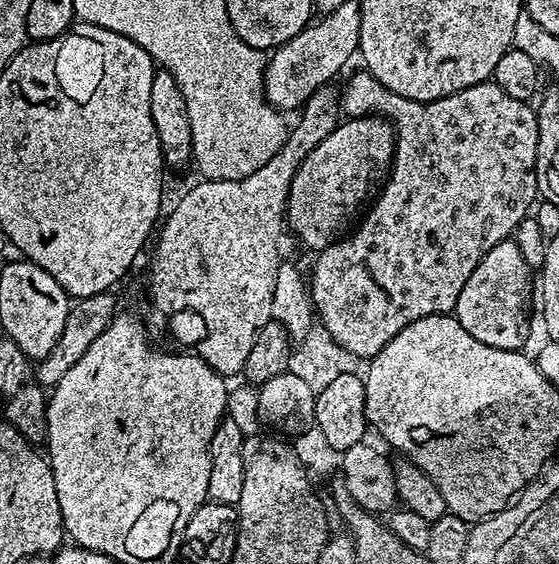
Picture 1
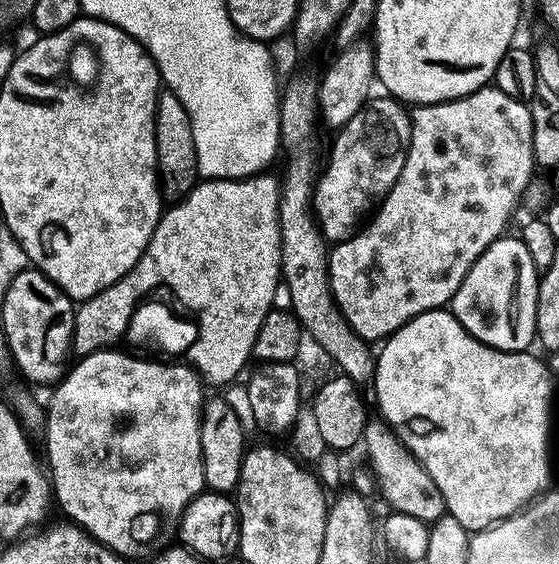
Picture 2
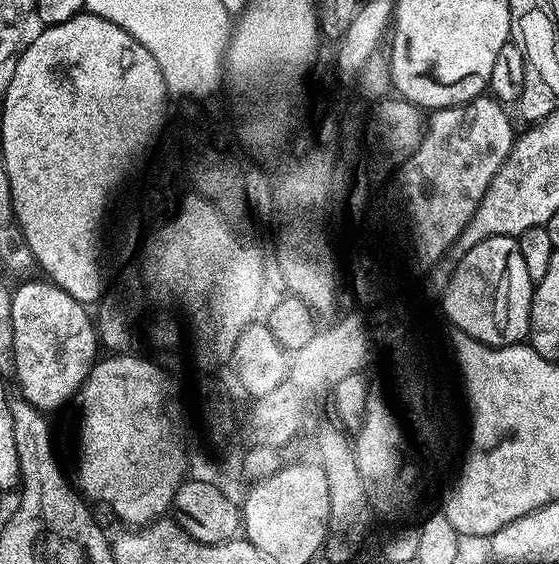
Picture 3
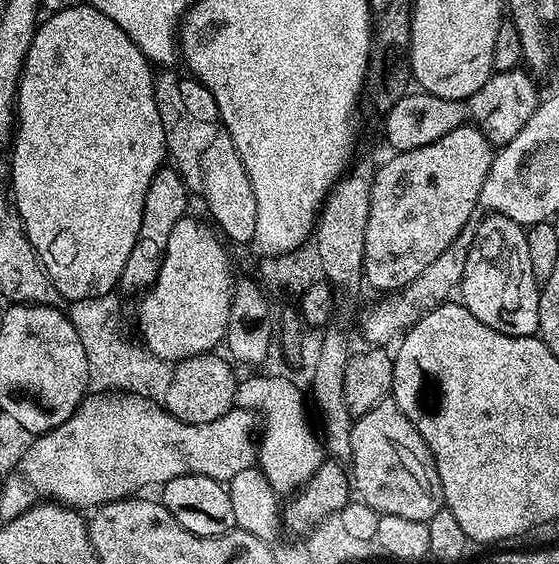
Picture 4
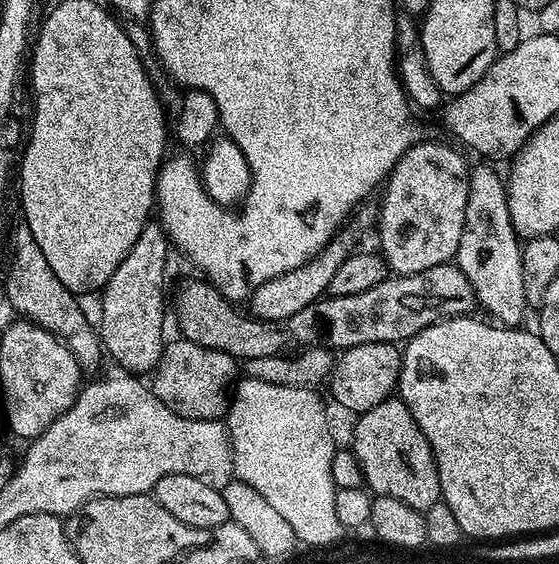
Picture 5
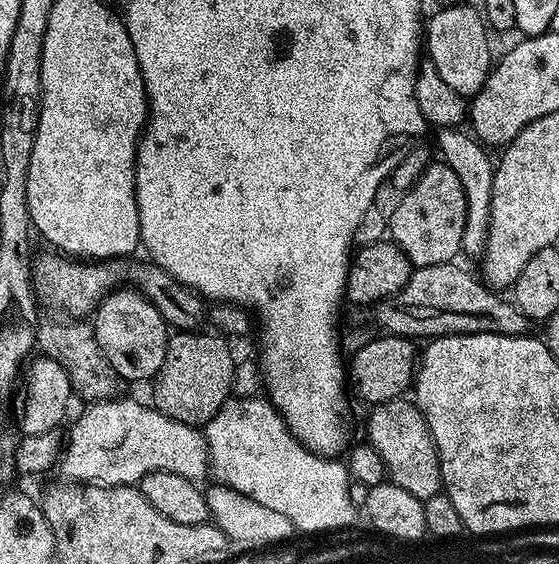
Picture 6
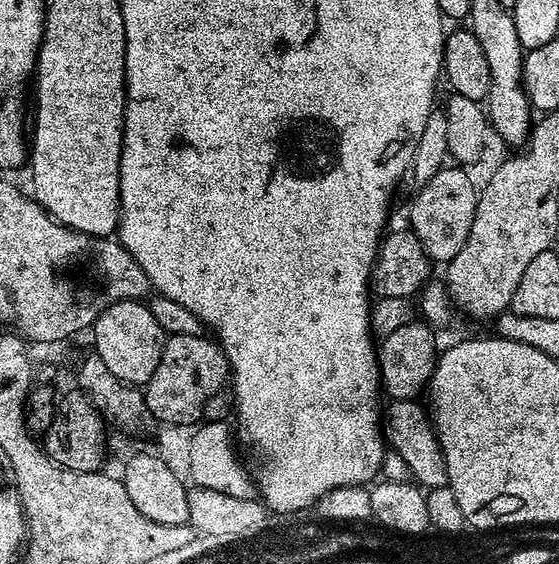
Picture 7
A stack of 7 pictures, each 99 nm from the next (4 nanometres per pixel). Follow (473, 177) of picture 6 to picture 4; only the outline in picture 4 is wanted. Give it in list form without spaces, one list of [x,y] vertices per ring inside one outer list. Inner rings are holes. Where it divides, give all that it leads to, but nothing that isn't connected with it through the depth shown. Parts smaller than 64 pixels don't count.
[[[489,213],[484,217],[486,218],[483,221],[480,220],[477,223],[475,238],[467,254],[466,265],[465,269],[463,270],[462,282],[460,283],[458,289],[459,295],[462,294],[462,297],[460,297],[461,303],[464,305],[464,307],[470,310],[470,312],[474,314],[474,316],[478,318],[480,322],[482,322],[486,326],[490,326],[491,329],[498,330],[500,333],[504,333],[507,336],[533,336],[537,333],[538,298],[540,297],[540,291],[539,283],[534,278],[534,274],[531,269],[527,231],[525,230],[525,227],[502,214]]]

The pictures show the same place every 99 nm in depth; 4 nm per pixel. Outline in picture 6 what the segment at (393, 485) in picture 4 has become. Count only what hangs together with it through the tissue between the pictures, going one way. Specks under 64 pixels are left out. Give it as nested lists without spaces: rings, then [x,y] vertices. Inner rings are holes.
[[[401,398],[375,405],[369,412],[372,413],[368,416],[366,440],[374,446],[374,450],[378,450],[378,454],[382,454],[387,479],[402,486],[402,490],[410,490],[410,494],[414,494],[414,498],[419,500],[425,501],[432,495],[440,494],[440,459],[419,406],[411,399]]]

